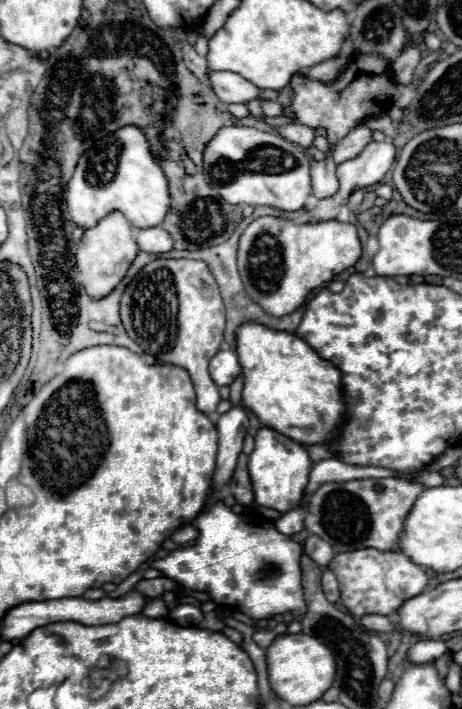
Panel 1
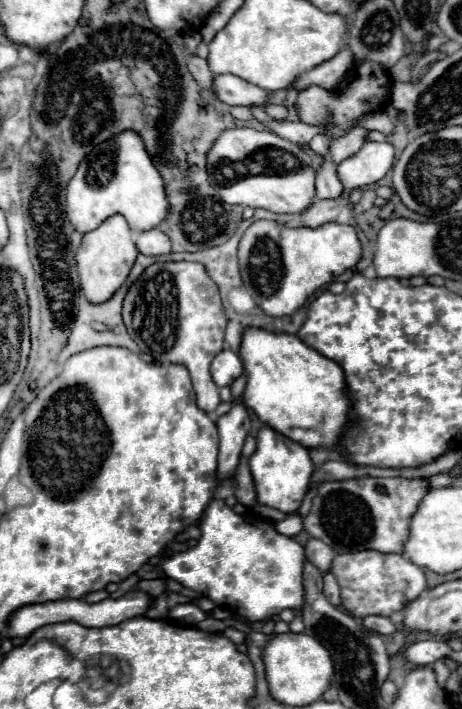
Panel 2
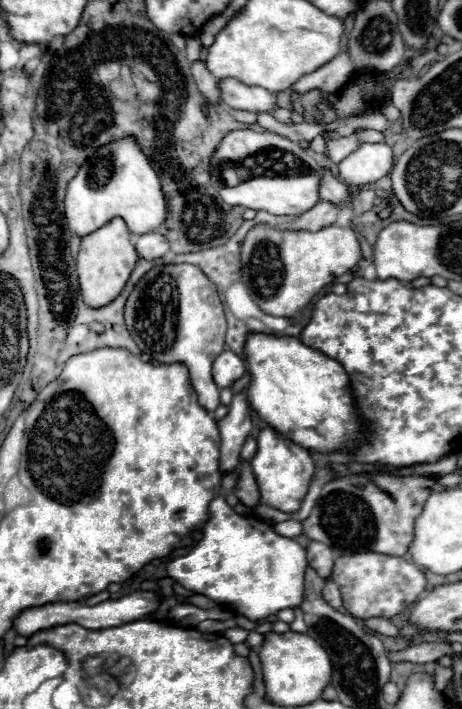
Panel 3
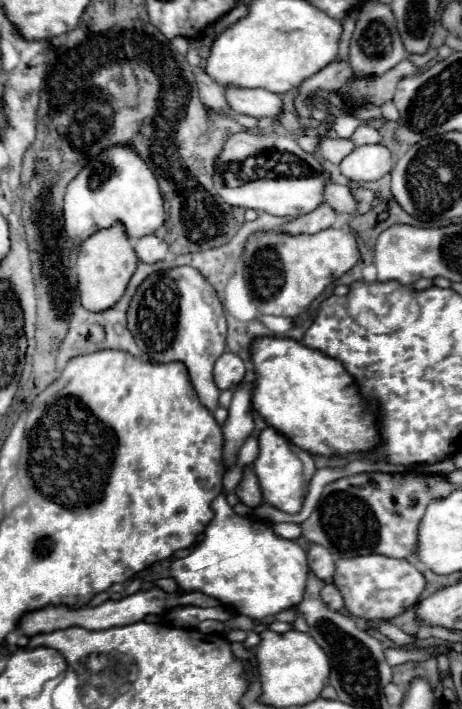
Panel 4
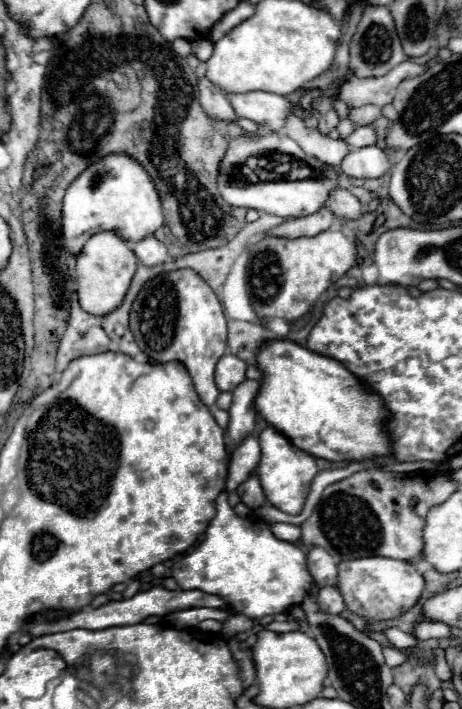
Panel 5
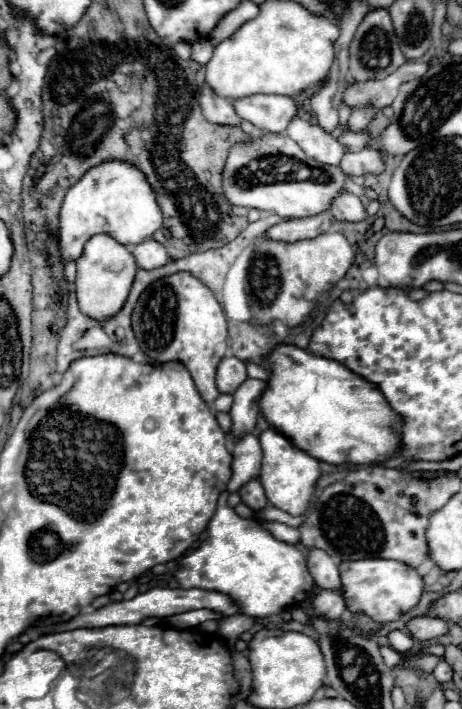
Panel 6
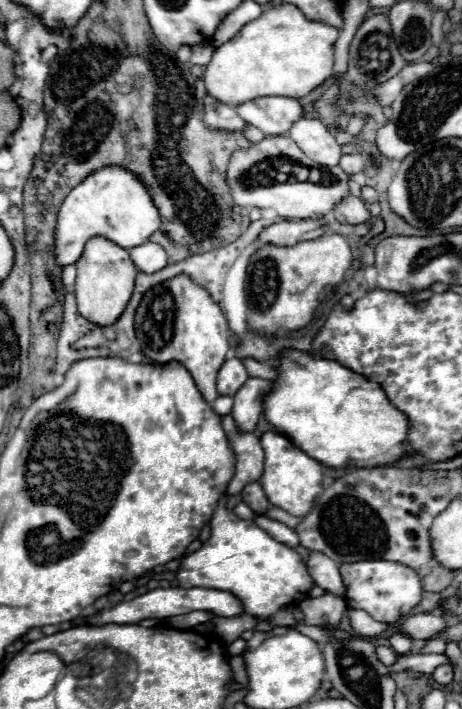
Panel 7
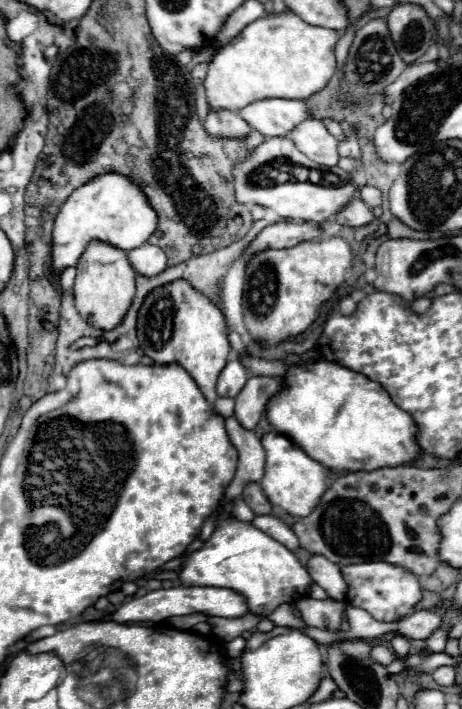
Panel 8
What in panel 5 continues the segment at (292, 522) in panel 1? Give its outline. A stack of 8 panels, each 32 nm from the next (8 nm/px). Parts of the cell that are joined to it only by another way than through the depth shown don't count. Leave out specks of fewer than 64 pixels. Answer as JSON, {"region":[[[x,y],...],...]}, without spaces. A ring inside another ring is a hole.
{"region":[[[270,524],[272,534],[280,540],[288,540],[288,542],[298,542],[300,540],[300,528],[298,526],[290,526],[290,524]]]}

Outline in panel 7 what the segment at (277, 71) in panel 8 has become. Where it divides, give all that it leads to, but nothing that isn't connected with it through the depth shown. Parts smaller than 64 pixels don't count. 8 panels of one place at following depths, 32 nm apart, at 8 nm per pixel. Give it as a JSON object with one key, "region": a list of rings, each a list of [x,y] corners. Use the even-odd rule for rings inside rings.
{"region":[[[292,4],[266,6],[260,18],[214,50],[204,74],[208,96],[232,108],[260,96],[304,98],[334,74],[336,38],[336,28],[306,20]]]}

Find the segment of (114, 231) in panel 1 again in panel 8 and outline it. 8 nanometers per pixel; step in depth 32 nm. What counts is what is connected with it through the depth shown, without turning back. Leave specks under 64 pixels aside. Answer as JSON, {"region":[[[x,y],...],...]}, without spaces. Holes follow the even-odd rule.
{"region":[[[94,240],[78,260],[76,270],[78,276],[74,282],[74,302],[80,316],[84,316],[84,320],[88,320],[88,324],[94,328],[104,328],[104,332],[108,332],[108,328],[116,328],[116,324],[124,320],[124,312],[128,312],[132,306],[132,296],[136,292],[136,272],[132,270],[126,252]]]}

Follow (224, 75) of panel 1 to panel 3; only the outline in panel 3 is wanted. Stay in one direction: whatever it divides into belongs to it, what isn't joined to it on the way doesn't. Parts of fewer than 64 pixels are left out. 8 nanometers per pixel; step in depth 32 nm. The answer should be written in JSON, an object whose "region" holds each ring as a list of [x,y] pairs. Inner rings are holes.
{"region":[[[222,80],[222,100],[234,110],[246,110],[252,114],[272,114],[278,108],[278,100],[274,92],[268,92],[264,88],[246,86],[236,80]]]}

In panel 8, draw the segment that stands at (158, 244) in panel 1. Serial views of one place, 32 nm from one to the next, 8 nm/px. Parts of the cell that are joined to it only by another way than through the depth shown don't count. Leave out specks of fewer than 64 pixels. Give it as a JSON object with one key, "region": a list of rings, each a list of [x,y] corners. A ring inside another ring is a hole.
{"region":[[[144,244],[128,252],[128,260],[136,274],[140,276],[158,276],[166,268],[166,254],[158,246]]]}

